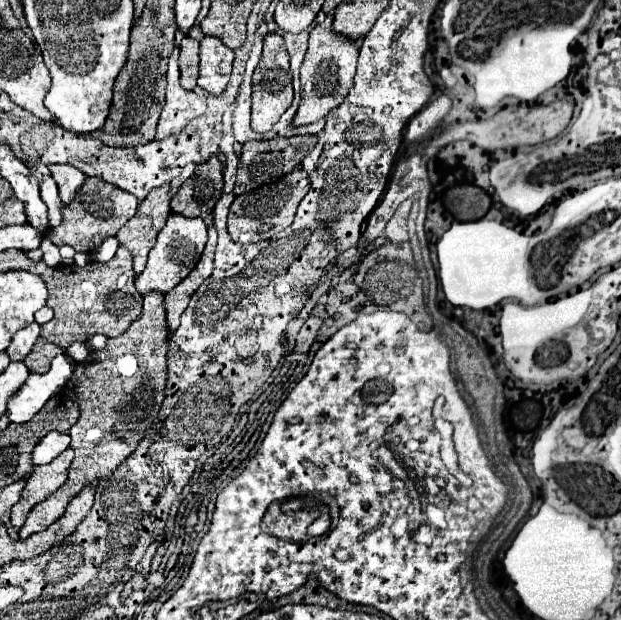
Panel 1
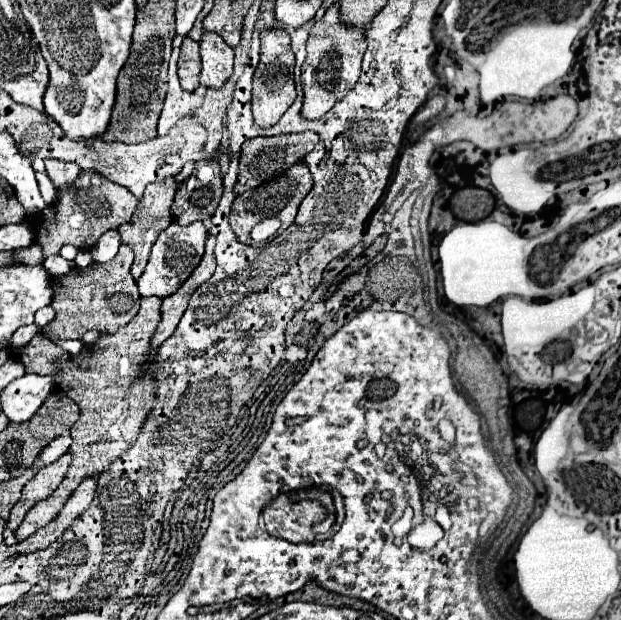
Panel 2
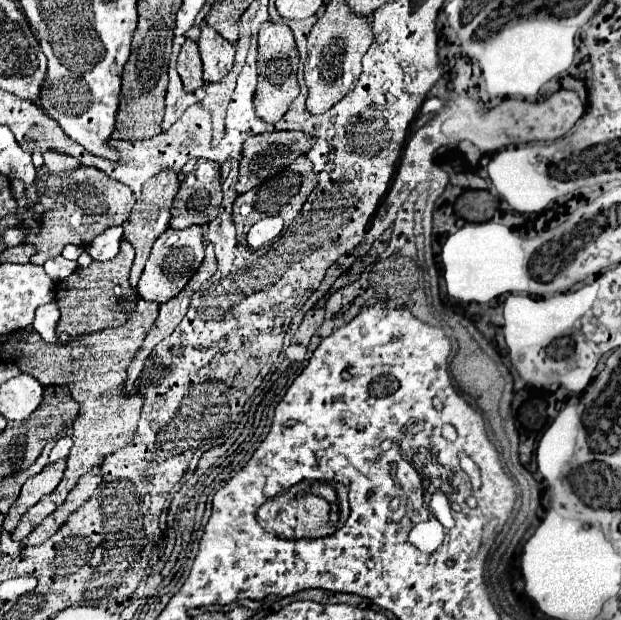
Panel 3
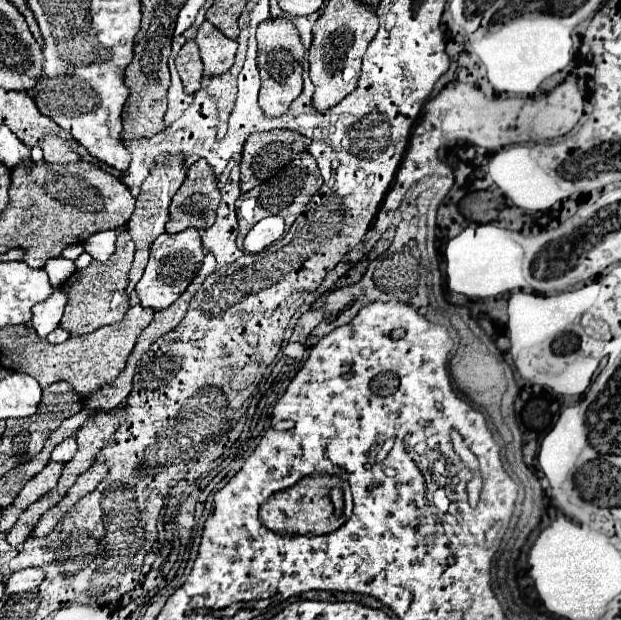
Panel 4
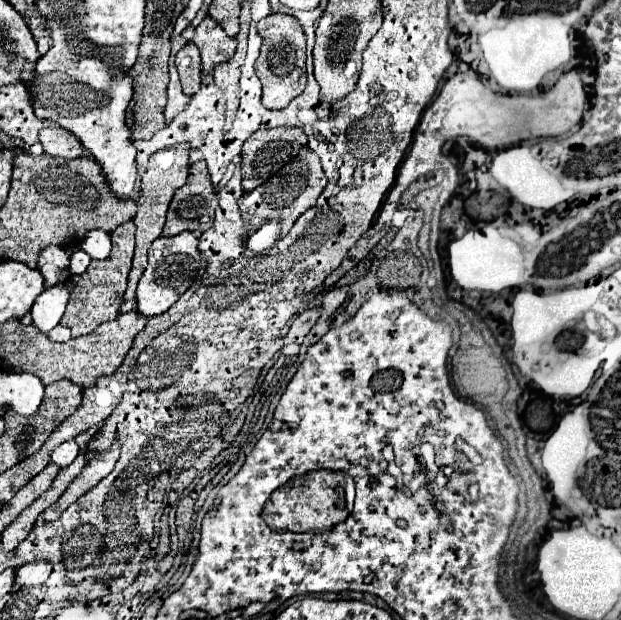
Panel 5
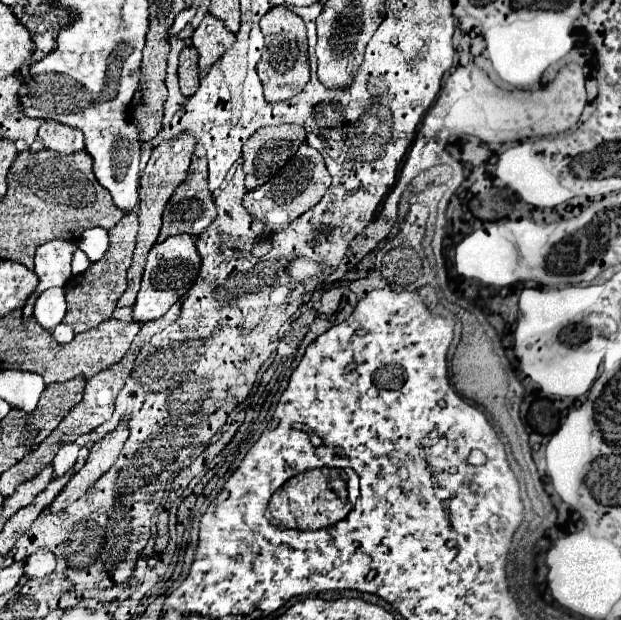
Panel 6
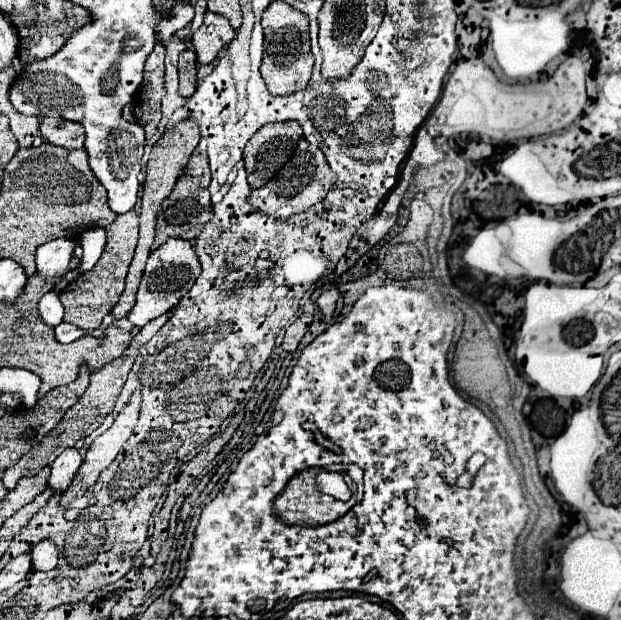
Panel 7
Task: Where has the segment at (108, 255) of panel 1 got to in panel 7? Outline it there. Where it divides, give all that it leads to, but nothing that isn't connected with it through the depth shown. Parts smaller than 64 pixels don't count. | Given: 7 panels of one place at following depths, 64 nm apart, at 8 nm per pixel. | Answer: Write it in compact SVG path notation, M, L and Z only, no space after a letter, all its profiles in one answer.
M92 228L92 230L84 232L80 236L80 246L84 250L84 258L82 258L80 270L78 272L76 270L70 270L66 276L74 276L76 278L76 276L84 274L86 270L90 270L98 262L98 258L102 256L104 244L106 244L106 232L104 232L104 228Z

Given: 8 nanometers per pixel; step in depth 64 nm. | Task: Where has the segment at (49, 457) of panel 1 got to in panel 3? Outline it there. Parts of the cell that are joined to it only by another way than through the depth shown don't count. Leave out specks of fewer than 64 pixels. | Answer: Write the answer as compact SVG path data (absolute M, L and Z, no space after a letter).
M62 436L62 438L54 444L54 448L52 448L52 452L50 452L50 462L56 462L56 460L60 460L60 458L66 458L68 452L70 452L70 446L72 446L72 438L70 438L70 436Z

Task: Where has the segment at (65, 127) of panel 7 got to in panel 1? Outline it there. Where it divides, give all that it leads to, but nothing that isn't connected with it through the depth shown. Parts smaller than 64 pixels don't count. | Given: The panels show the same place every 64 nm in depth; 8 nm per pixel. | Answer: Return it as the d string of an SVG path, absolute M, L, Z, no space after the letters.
M50 166L50 172L52 172L52 178L56 180L58 188L60 188L60 198L64 204L70 204L76 196L76 192L80 190L80 184L86 180L86 176L72 168L72 166Z

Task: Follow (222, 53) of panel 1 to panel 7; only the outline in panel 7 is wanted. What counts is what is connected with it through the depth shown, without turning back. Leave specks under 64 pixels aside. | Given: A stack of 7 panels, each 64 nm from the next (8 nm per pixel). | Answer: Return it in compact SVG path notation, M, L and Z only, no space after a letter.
M206 12L204 24L194 32L192 44L200 64L210 64L216 56L234 40L236 32L230 28L228 20L220 14Z

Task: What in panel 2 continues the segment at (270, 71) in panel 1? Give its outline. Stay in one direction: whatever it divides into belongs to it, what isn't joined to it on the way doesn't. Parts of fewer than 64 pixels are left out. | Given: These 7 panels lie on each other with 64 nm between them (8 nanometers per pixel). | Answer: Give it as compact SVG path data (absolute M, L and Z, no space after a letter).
M280 28L264 30L260 64L254 72L254 88L252 88L252 114L254 114L254 124L258 128L274 126L294 102L296 90L294 90L292 72L294 72L294 52L290 50L290 36L286 34L286 30Z

